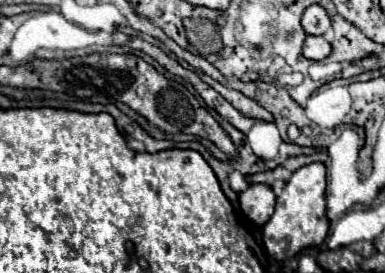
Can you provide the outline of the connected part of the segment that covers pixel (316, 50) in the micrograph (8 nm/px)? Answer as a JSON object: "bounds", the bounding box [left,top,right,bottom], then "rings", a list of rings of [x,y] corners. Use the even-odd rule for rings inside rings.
{"bounds":[302,36,332,62],"rings":[[[306,36],[302,54],[304,54],[308,60],[320,62],[320,60],[324,60],[324,58],[330,54],[330,50],[332,50],[332,46],[326,42],[324,36]]]}

